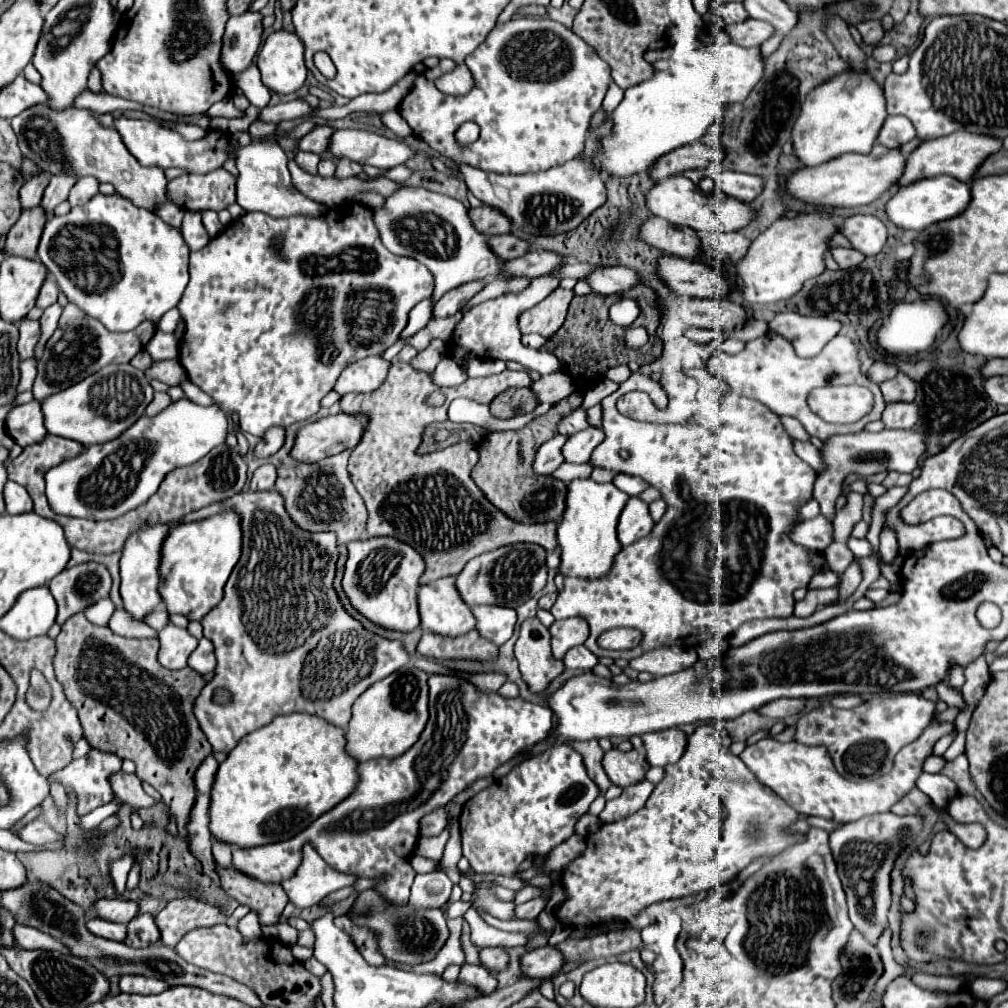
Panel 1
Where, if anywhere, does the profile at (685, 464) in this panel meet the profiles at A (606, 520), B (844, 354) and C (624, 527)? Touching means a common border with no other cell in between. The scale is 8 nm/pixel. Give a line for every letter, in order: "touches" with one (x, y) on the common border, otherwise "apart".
A: touches (600, 576)
B: touches (757, 401)
C: touches (640, 538)

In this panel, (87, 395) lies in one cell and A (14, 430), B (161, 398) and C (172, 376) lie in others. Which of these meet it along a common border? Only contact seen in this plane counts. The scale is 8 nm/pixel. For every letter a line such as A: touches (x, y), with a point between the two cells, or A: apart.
A: touches (43, 418)
B: touches (149, 403)
C: touches (146, 375)

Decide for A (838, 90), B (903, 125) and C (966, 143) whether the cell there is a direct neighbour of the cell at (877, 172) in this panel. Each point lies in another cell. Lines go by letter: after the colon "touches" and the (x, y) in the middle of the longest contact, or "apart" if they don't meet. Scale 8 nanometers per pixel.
A: touches (840, 156)
B: touches (886, 146)
C: touches (901, 173)

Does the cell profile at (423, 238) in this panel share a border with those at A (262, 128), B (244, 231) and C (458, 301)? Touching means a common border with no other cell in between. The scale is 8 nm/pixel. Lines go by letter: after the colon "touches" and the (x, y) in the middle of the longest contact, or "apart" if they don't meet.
A: apart
B: touches (402, 254)
C: touches (456, 288)

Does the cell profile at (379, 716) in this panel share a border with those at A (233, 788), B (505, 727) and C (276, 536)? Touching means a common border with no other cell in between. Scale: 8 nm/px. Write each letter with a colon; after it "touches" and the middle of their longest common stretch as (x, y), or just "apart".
A: touches (346, 750)
B: touches (419, 735)
C: touches (369, 687)

